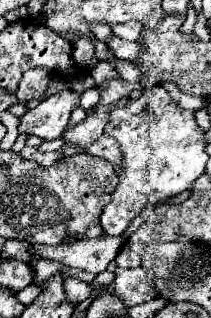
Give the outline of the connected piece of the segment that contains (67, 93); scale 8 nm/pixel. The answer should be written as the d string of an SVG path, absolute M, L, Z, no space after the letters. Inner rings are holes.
M63 90L45 98L41 104L27 110L27 114L19 118L19 132L33 134L43 140L59 138L65 132L71 110L77 102L79 94L73 90Z

